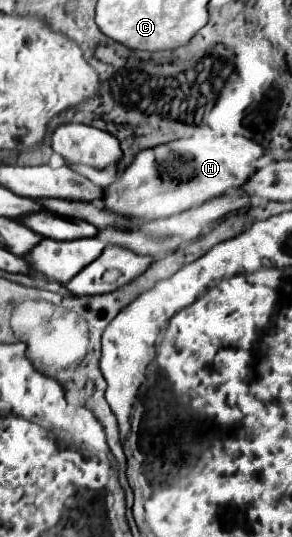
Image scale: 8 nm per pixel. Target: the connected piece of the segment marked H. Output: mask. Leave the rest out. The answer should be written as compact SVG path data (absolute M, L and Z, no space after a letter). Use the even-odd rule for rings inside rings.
M217 136L217 138L179 138L179 140L171 140L167 144L159 144L147 150L141 150L133 162L121 172L119 180L115 180L113 184L109 184L103 190L103 204L107 210L111 210L117 216L123 218L135 218L135 220L159 220L159 218L167 218L191 208L201 206L203 202L225 194L229 188L241 188L253 170L253 162L259 160L265 152L263 152L263 144L255 142L251 138L245 136Z

